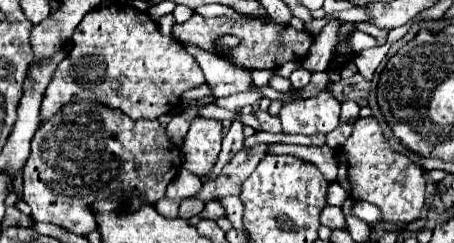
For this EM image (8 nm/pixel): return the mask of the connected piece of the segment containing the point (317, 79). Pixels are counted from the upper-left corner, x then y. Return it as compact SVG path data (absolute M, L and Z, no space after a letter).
M325 71L313 72L309 84L300 90L298 96L304 99L316 96L327 88L329 82L330 79Z

